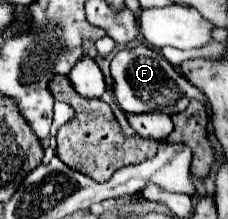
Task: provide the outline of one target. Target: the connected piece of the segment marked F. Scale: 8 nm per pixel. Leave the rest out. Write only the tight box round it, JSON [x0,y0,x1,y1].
[111,46,199,114]

